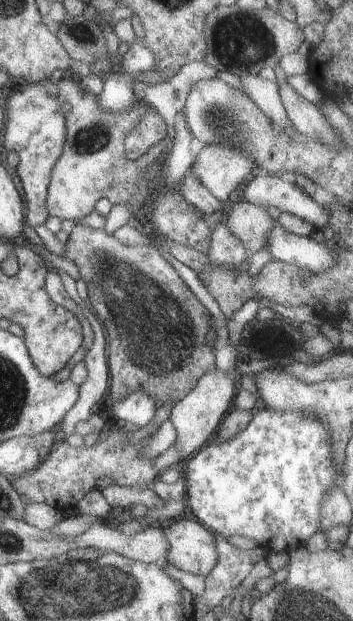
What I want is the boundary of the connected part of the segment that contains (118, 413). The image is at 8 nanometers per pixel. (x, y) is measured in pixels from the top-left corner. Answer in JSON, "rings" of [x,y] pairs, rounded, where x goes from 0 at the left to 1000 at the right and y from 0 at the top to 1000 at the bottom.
{"rings":[[[380,630],[363,633],[351,646],[323,649],[306,663],[317,665],[334,676],[374,681],[385,688],[408,688],[419,684],[439,667],[442,649],[436,639],[414,636],[408,630]]]}

